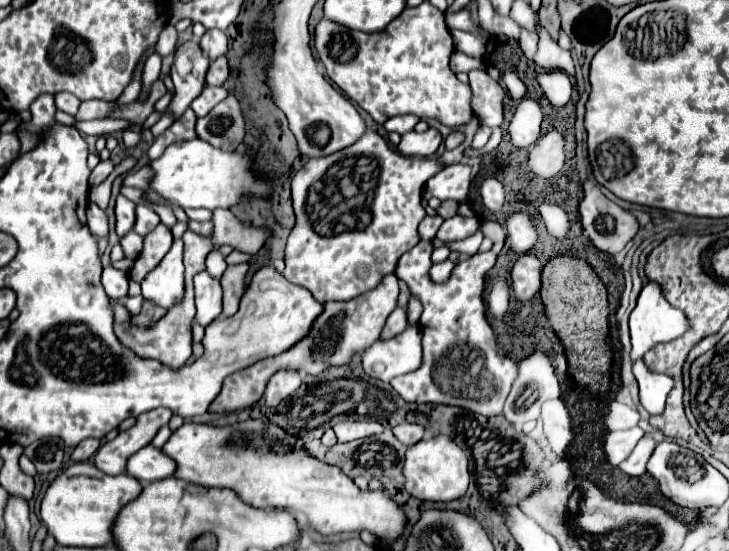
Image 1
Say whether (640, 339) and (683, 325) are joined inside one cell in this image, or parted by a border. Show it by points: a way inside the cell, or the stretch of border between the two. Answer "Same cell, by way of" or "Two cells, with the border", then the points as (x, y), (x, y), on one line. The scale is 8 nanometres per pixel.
Same cell, by way of (647, 332)

